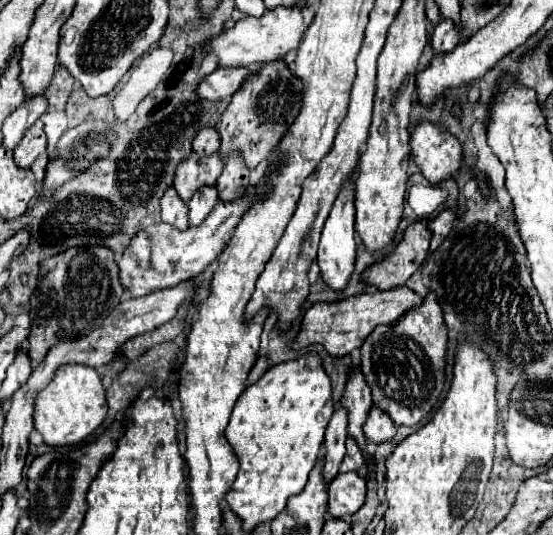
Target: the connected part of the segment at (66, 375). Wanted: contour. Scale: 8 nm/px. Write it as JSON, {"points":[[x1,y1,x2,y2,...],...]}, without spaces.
{"points":[[65,365,55,371,49,387,37,393,35,399,35,429,43,435,47,445,75,445,91,435,107,415,105,387,99,373,87,365]]}

